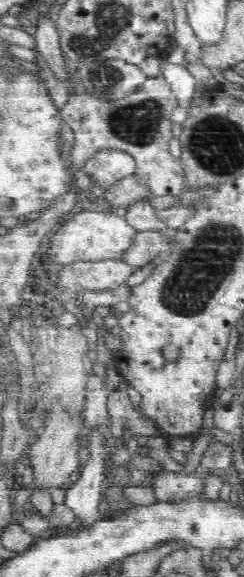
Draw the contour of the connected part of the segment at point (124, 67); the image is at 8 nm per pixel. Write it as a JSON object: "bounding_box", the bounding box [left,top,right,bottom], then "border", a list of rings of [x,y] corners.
{"bounding_box":[102,59,147,101],"border":[[[106,59],[104,65],[116,69],[122,79],[116,83],[116,88],[120,89],[102,91],[102,95],[104,95],[102,99],[114,101],[114,99],[126,97],[126,95],[134,93],[136,88],[140,87],[139,85],[142,85],[146,81],[147,75],[142,72],[140,66],[134,65],[133,63],[124,62],[121,59]]]}

